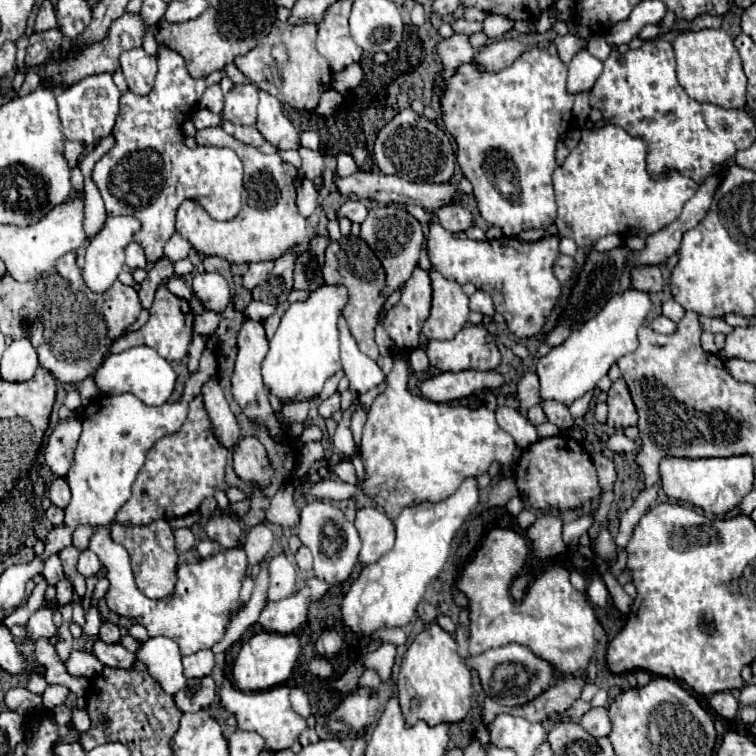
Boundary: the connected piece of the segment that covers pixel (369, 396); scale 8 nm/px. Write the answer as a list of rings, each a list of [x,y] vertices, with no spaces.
[[[378,385],[378,387],[372,387],[370,391],[366,391],[364,395],[360,395],[358,397],[358,401],[360,401],[360,405],[362,405],[362,409],[368,413],[368,409],[370,409],[370,405],[372,405],[372,401],[378,397],[378,393],[382,393],[384,391],[384,385]]]

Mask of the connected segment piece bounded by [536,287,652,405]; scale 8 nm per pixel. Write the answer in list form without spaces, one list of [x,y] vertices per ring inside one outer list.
[[[632,287],[624,293],[612,295],[610,301],[596,313],[596,317],[586,321],[560,347],[554,347],[548,355],[540,357],[536,373],[540,377],[542,397],[570,405],[574,399],[596,387],[598,381],[608,373],[612,363],[616,363],[622,355],[632,353],[638,347],[638,329],[650,315],[650,309],[650,293],[642,289]]]

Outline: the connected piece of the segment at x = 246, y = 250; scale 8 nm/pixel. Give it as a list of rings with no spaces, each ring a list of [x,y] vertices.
[[[208,127],[196,131],[196,143],[204,147],[230,147],[244,163],[244,191],[246,203],[230,221],[212,219],[196,201],[186,199],[176,213],[176,231],[190,241],[200,255],[224,257],[230,263],[254,263],[278,259],[286,249],[300,245],[308,235],[308,221],[298,213],[294,177],[298,171],[276,153],[262,153],[252,145],[228,135],[222,127]]]

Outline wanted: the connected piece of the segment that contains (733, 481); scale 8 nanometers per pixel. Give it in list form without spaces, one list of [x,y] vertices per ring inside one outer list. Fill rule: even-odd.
[[[750,455],[708,457],[708,459],[666,457],[660,461],[660,475],[662,475],[662,491],[670,499],[700,507],[704,513],[724,515],[732,511],[752,491],[754,459]]]

